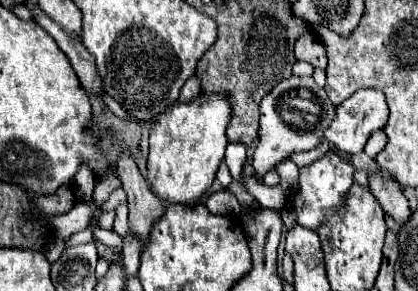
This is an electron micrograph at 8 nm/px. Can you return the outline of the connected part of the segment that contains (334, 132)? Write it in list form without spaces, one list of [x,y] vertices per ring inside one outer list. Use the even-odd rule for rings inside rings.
[[[358,90],[348,100],[344,100],[340,106],[336,106],[336,118],[330,128],[324,130],[324,136],[330,144],[334,144],[342,152],[358,154],[364,150],[366,140],[372,136],[372,132],[382,130],[388,122],[388,104],[380,90]]]

